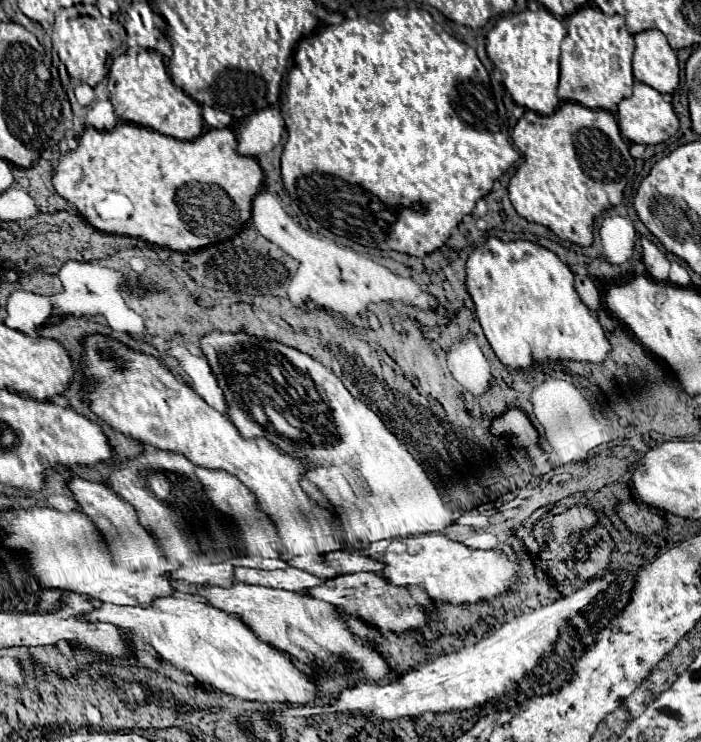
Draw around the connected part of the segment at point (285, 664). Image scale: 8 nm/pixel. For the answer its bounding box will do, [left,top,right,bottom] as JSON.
[84,595,320,705]

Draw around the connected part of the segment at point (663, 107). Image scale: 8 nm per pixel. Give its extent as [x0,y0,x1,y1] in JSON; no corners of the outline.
[618,83,678,145]

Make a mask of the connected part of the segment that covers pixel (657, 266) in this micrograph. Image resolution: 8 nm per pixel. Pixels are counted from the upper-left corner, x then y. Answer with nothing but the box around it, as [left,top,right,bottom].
[642,237,670,283]

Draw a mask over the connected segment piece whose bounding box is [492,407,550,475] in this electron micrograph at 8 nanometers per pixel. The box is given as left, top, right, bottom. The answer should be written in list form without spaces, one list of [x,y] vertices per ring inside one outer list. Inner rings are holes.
[[[510,407],[504,417],[494,419],[492,423],[492,433],[496,435],[508,435],[510,441],[514,443],[514,447],[524,447],[528,449],[534,465],[536,465],[536,473],[544,475],[546,471],[550,471],[550,463],[548,463],[548,455],[540,451],[538,447],[538,433],[536,429],[530,425],[528,417],[524,411]]]

